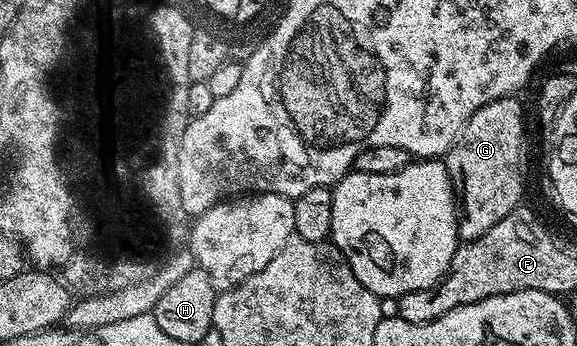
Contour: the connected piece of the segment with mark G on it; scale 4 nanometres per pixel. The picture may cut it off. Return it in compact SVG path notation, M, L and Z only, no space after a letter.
M510 96L483 104L483 108L467 120L448 154L444 155L449 178L459 191L459 206L463 213L457 223L457 232L464 241L483 236L483 232L495 228L503 216L522 205L529 150L525 147L525 110L519 99Z

